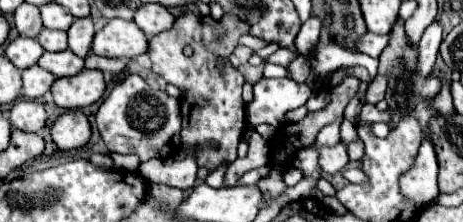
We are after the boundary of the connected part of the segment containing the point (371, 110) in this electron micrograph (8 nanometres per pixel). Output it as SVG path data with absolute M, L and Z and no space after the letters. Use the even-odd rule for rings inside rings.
M366 103L366 105L362 107L362 113L360 113L358 121L356 121L356 127L362 125L362 123L378 123L378 121L382 121L382 123L390 123L390 121L392 121L390 111L378 111L376 105Z

